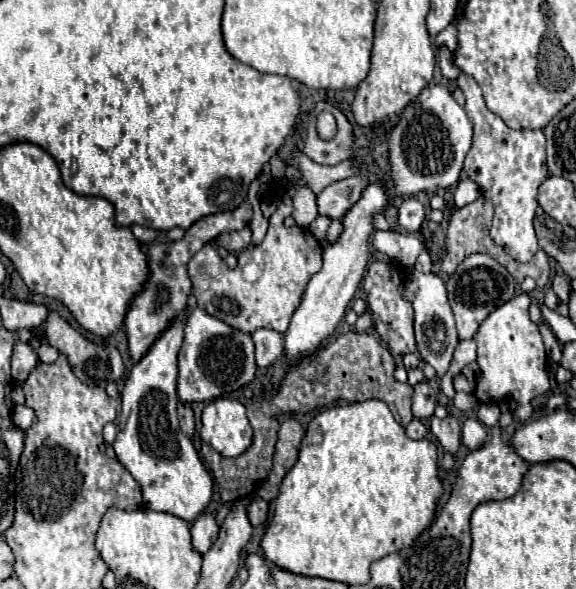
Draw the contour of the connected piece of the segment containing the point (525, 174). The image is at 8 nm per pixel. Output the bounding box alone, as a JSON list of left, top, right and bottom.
[458,77,548,263]

